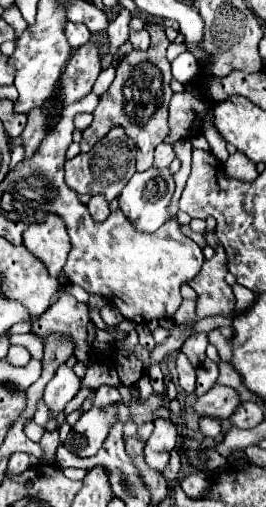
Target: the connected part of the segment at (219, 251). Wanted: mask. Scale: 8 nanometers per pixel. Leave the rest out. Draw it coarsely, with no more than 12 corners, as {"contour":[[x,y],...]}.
{"contour":[[215,232],[215,250],[189,286],[197,292],[197,318],[231,316],[235,294],[225,282],[227,258]]}

